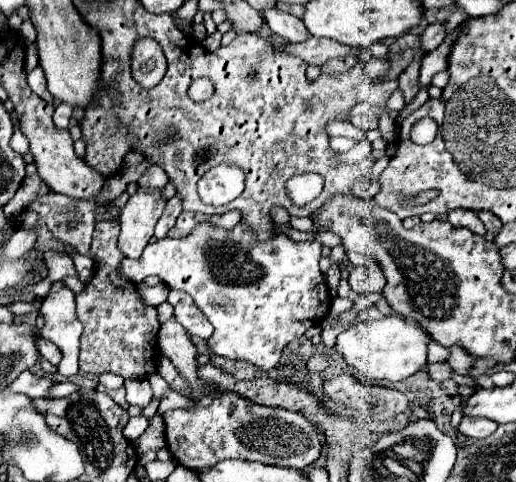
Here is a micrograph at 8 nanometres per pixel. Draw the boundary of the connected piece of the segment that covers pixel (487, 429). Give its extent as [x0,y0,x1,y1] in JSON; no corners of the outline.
[458,416,496,438]

